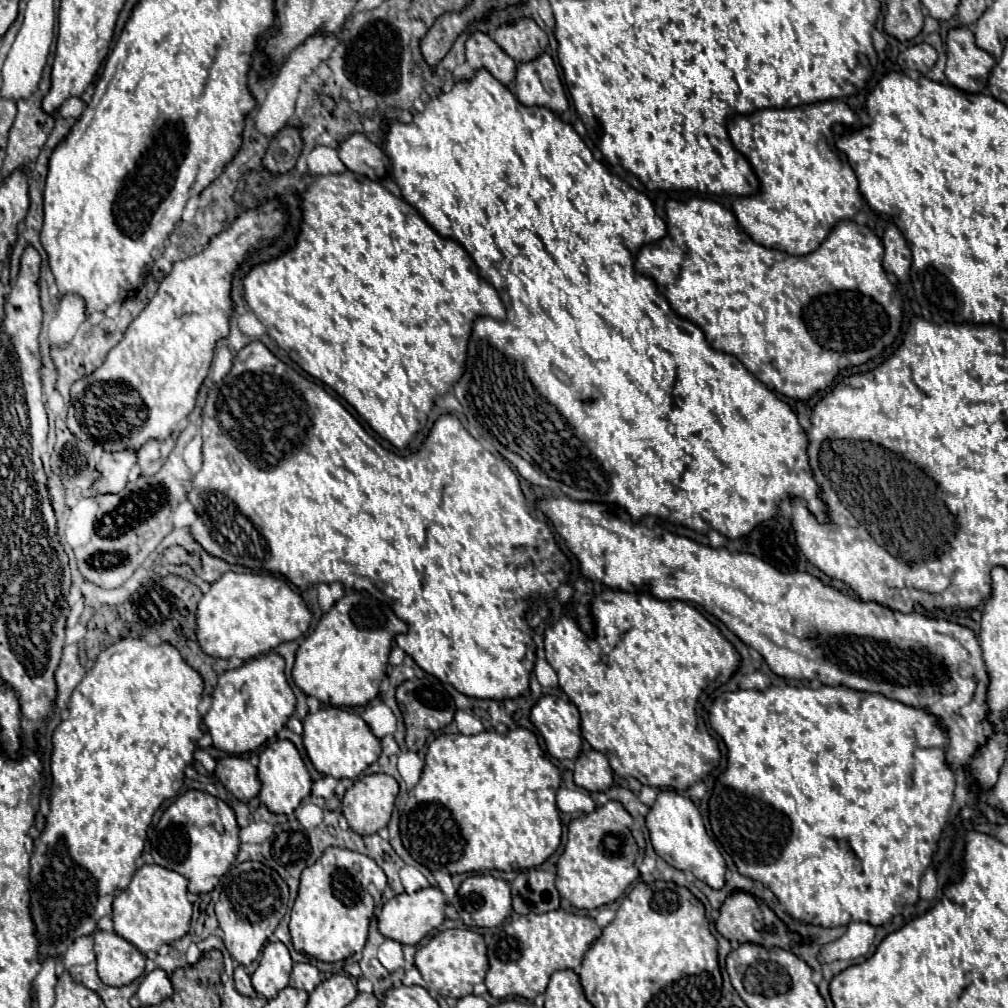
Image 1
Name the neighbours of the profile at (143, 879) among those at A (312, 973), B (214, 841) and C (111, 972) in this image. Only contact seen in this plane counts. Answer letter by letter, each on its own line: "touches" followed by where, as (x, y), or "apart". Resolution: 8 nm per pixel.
A: apart
B: touches (176, 872)
C: touches (130, 942)

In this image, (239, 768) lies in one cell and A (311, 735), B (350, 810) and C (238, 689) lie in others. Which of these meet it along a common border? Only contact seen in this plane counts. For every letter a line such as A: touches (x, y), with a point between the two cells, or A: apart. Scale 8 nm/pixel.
A: apart
B: apart
C: touches (236, 755)

